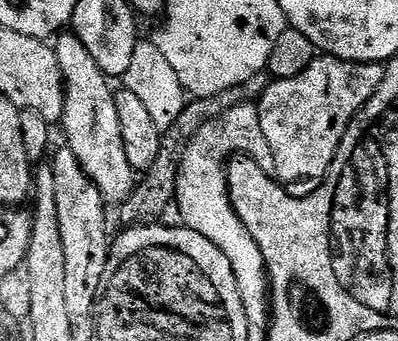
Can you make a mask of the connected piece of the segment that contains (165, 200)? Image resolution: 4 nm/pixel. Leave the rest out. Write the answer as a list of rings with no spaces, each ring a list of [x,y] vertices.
[[[264,70],[258,72],[244,85],[230,88],[229,91],[220,92],[218,96],[195,98],[187,102],[175,123],[170,128],[163,130],[158,159],[154,159],[154,167],[150,167],[148,172],[139,178],[138,184],[129,193],[127,201],[119,206],[121,226],[135,227],[137,225],[157,224],[163,218],[160,216],[167,209],[171,210],[173,208],[176,199],[176,180],[180,170],[180,160],[192,135],[197,133],[205,123],[214,120],[218,115],[222,115],[228,110],[232,110],[234,106],[247,104],[250,100],[259,100],[261,94],[268,89],[271,82],[271,74]]]

